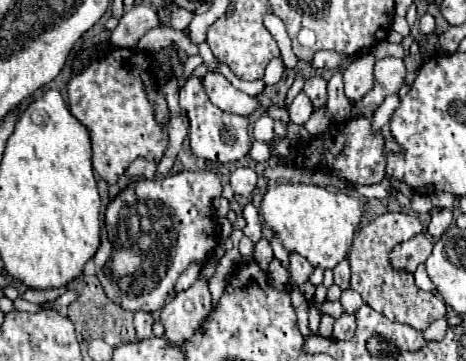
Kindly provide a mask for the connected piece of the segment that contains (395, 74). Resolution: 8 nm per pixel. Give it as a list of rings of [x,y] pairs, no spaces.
[[[383,58],[375,64],[375,88],[359,102],[353,104],[351,114],[371,114],[385,96],[397,94],[405,84],[405,64],[401,58]]]

